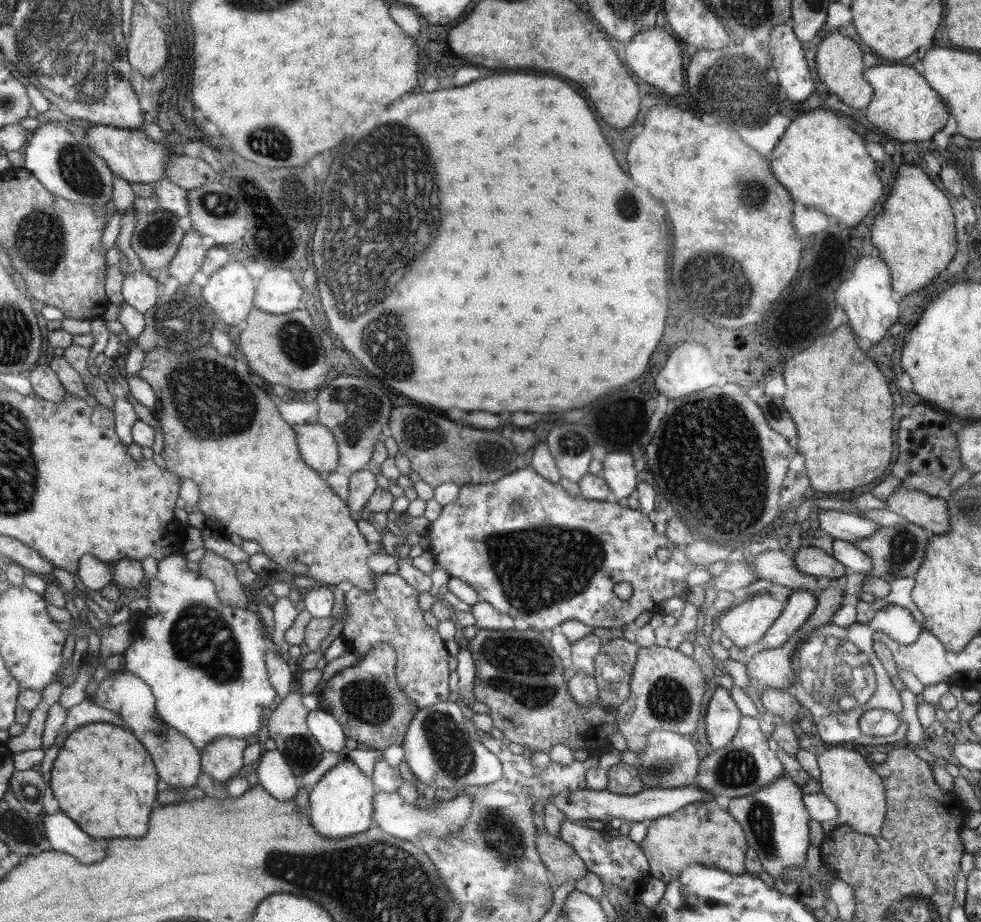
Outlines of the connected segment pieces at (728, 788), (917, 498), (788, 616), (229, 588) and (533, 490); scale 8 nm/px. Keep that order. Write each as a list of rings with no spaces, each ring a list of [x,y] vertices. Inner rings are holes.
[[[744,715],[738,733],[730,744],[726,744],[724,748],[718,748],[704,757],[700,765],[699,777],[694,783],[711,796],[724,795],[732,799],[748,796],[748,794],[760,790],[762,786],[772,784],[776,778],[782,776],[782,772],[785,772],[784,767],[778,760],[777,752],[770,749],[757,717]]]
[[[902,488],[886,500],[887,508],[903,516],[907,522],[928,528],[934,535],[950,530],[951,518],[944,495],[932,497],[924,492]]]
[[[794,591],[788,598],[788,607],[760,641],[761,650],[783,646],[811,617],[817,606],[816,596],[807,591]]]
[[[205,550],[200,559],[200,574],[215,584],[216,595],[223,606],[247,609],[251,606],[246,588],[239,582],[235,563],[220,554]]]
[[[532,466],[523,469],[517,469],[506,476],[502,476],[496,482],[488,484],[464,485],[459,489],[459,495],[456,500],[450,504],[444,505],[439,517],[432,521],[427,540],[430,542],[428,551],[433,555],[435,564],[439,564],[450,577],[458,578],[464,583],[469,584],[478,597],[483,602],[488,602],[495,608],[499,614],[510,615],[514,619],[523,619],[534,630],[542,632],[543,629],[555,630],[560,628],[568,620],[578,620],[586,626],[595,628],[621,628],[625,629],[626,624],[632,622],[642,614],[642,612],[654,612],[656,606],[660,606],[664,600],[672,597],[682,598],[682,592],[686,591],[686,574],[694,570],[694,564],[690,562],[688,554],[678,545],[678,554],[674,542],[666,536],[658,536],[654,530],[654,524],[644,516],[644,513],[638,512],[638,509],[630,507],[623,508],[618,503],[608,501],[588,500],[581,496],[572,497],[560,483],[554,483],[545,479],[534,470]],[[658,548],[666,548],[673,554],[666,562],[660,562],[656,558]]]

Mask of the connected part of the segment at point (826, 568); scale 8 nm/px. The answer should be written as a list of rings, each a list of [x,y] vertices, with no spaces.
[[[800,547],[792,557],[795,559],[796,567],[808,575],[820,579],[823,576],[828,579],[840,579],[846,572],[847,567],[835,556],[826,553],[820,547]]]

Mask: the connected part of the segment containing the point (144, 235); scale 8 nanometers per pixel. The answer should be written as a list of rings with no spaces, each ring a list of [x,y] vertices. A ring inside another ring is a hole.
[[[165,209],[141,214],[132,235],[132,249],[143,268],[154,274],[166,269],[182,245],[184,230],[178,226],[178,216]]]

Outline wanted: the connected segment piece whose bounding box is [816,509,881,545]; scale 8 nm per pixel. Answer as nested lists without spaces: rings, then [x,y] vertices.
[[[834,509],[822,510],[820,514],[816,514],[820,522],[820,528],[830,534],[836,540],[844,540],[846,542],[854,542],[868,538],[874,534],[878,528],[881,528],[872,519],[860,517],[856,513],[846,513],[836,511]]]

